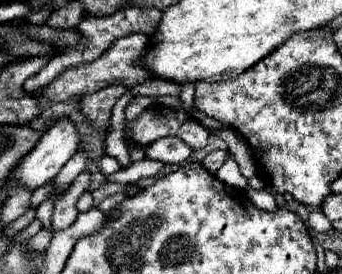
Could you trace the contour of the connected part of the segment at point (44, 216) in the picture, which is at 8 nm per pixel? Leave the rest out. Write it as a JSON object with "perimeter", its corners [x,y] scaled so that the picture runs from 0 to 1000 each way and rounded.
{"perimeter":[[[196,690],[164,708],[158,719],[149,719],[143,726],[137,726],[135,734],[126,734],[126,741],[120,741],[120,748],[114,748],[114,755],[108,755],[108,799],[114,799],[114,807],[120,807],[120,814],[126,814],[126,828],[137,828],[137,836],[143,836],[143,828],[149,828],[149,821],[143,821],[143,814],[149,814],[146,781],[152,781],[152,774],[155,774],[158,737],[173,719],[178,719],[193,697],[196,697]]]}

